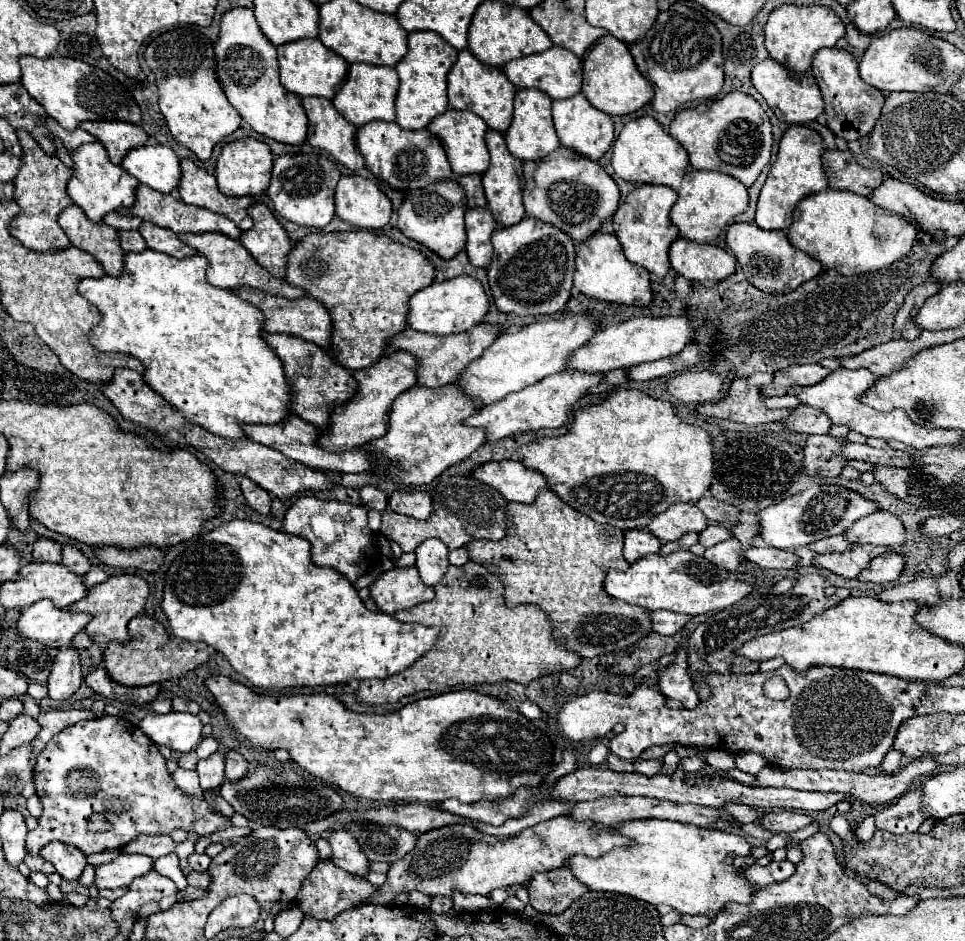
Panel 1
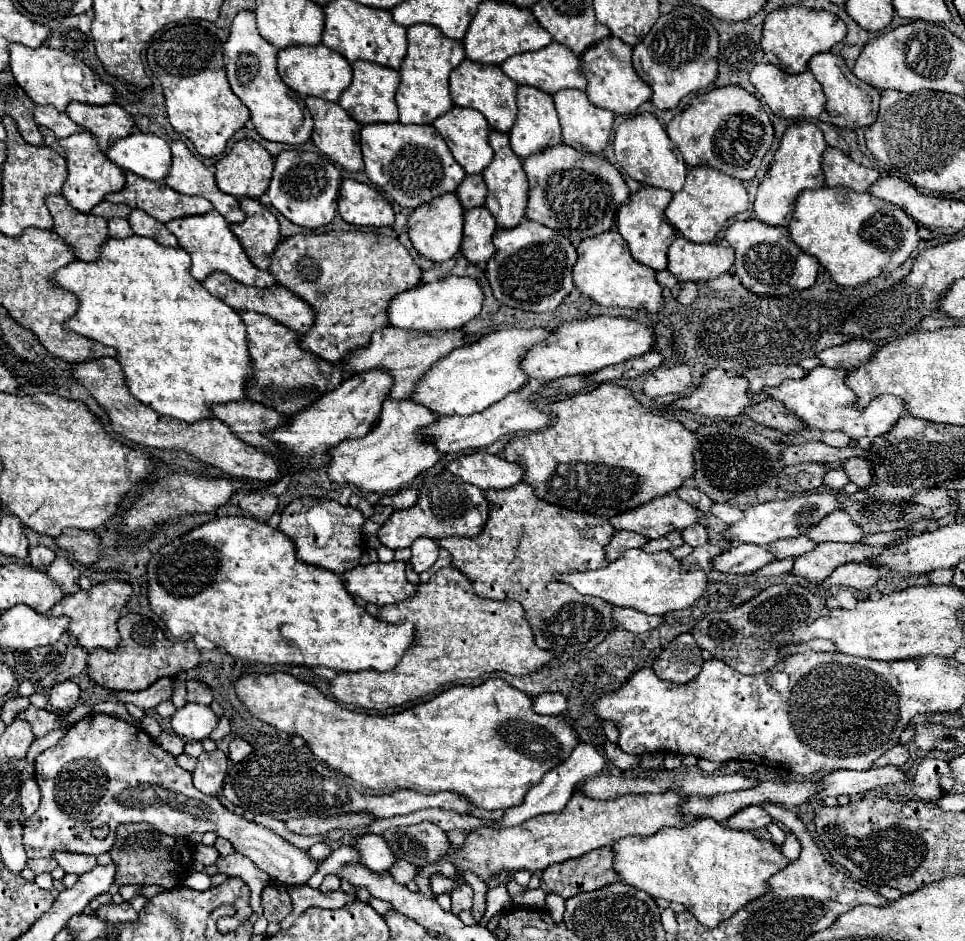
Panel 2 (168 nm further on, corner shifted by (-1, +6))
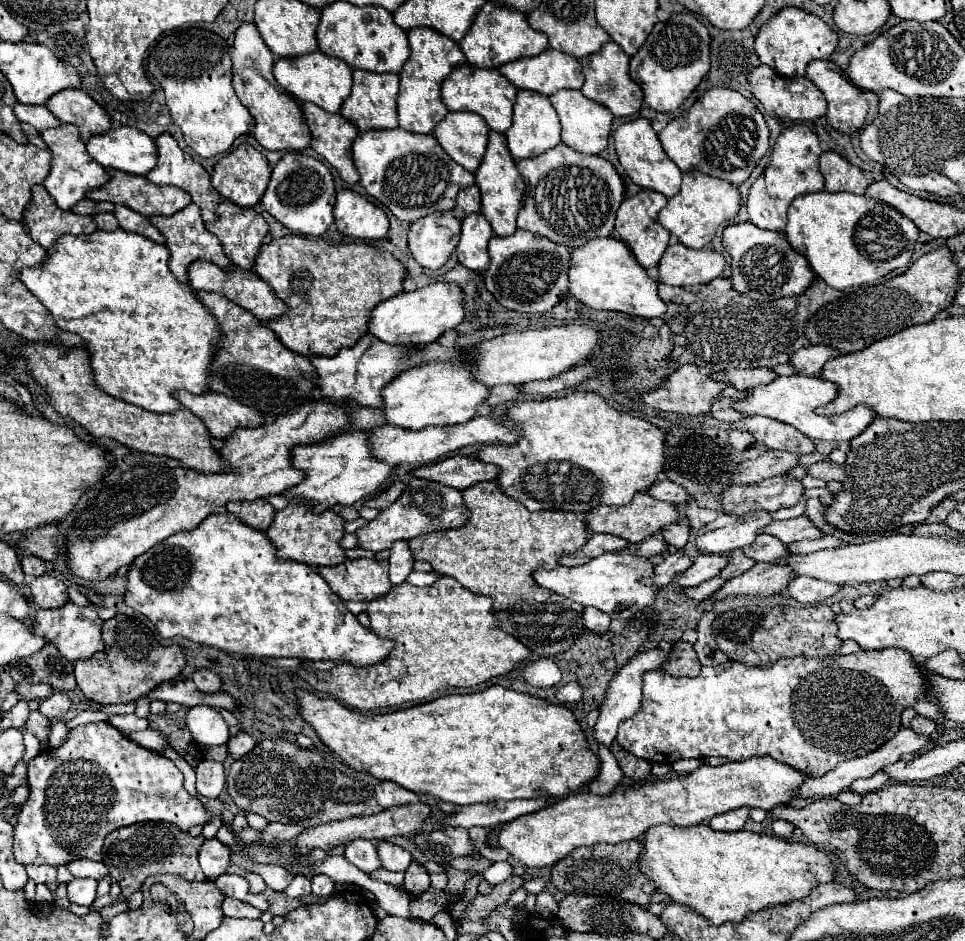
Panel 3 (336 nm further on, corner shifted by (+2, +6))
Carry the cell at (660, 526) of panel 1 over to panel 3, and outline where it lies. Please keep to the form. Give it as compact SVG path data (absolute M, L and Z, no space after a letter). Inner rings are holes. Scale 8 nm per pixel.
M646 492L642 494L636 494L634 500L626 506L598 506L594 510L590 510L584 520L588 524L588 530L592 532L608 532L608 534L616 534L620 538L626 538L628 542L642 542L644 538L656 534L658 530L662 530L664 526L668 524L676 524L680 522L680 512L676 508L676 504L668 504L668 502L662 502L662 500L656 500L652 496L648 496Z

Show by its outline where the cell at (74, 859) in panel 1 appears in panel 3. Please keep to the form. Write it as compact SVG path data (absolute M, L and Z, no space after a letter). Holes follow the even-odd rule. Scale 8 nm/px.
M74 860L72 864L66 864L66 868L70 870L70 874L74 878L102 878L104 874L108 874L106 866L102 862L94 862L94 860Z

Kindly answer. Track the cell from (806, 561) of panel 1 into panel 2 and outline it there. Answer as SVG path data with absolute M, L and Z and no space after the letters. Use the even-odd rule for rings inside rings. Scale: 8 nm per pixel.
M787 558L783 560L775 560L763 568L755 572L755 575L758 577L761 576L776 576L782 573L790 572L793 568L795 558Z

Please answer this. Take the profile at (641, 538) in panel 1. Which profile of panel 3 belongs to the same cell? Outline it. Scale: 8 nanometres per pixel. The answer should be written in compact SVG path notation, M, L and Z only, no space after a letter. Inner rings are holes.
M592 534L584 548L580 548L574 556L560 558L560 564L566 564L566 566L586 564L588 560L592 560L596 556L602 556L604 552L622 552L622 550L626 550L626 546L628 546L628 542L626 540L620 540L620 536Z

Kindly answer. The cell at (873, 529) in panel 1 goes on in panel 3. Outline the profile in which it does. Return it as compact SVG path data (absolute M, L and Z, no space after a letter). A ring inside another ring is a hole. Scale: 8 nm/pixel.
M800 516L800 518L794 518L794 520L776 520L774 524L766 526L764 532L776 536L784 544L792 544L792 542L800 542L800 540L806 540L806 538L822 538L824 536L824 532L818 530L818 526L808 516Z

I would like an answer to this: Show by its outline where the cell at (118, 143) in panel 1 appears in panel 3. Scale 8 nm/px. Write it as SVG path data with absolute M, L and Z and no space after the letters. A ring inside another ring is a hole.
M68 88L56 96L52 96L46 106L52 110L52 114L64 122L74 124L80 128L80 138L86 142L96 134L108 132L112 128L112 120L108 112L90 98L84 90Z

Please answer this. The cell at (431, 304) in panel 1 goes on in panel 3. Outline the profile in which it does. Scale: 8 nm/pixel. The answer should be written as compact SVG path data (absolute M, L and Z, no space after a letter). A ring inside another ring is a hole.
M434 282L414 292L402 292L380 302L370 318L370 334L390 344L426 346L436 342L446 330L456 328L464 320L464 292L448 282Z

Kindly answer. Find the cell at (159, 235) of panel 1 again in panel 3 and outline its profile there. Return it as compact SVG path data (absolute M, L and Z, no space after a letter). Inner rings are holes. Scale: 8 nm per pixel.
M120 204L120 206L116 206L114 216L118 218L120 226L124 226L124 230L128 230L128 232L136 232L136 234L142 234L142 236L150 238L150 240L156 242L156 244L166 244L164 234L162 234L156 226L152 226L150 220L148 220L146 216L138 214L136 210L132 210L132 208Z

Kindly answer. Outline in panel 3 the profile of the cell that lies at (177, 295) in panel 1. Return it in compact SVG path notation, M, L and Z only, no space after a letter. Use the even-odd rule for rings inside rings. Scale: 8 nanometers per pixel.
M118 228L116 232L106 232L106 230L96 230L94 234L86 236L62 236L54 248L48 250L48 260L38 266L38 268L24 268L20 274L20 280L26 284L28 290L32 290L32 294L38 296L38 300L42 300L46 304L46 308L50 310L54 322L58 324L60 330L64 332L74 332L80 338L84 338L88 342L88 352L92 358L92 368L94 368L94 376L96 376L96 384L108 392L110 396L116 396L124 402L130 402L134 406L140 406L144 410L150 412L176 412L180 408L184 408L180 404L180 400L176 400L172 394L178 390L188 390L192 394L204 394L208 392L208 372L212 368L212 360L216 356L216 348L220 348L220 340L224 338L224 334L220 332L220 324L216 324L216 318L212 316L212 312L208 312L208 308L204 308L204 304L196 298L196 292L190 288L190 284L176 280L176 276L172 276L170 268L168 268L168 260L170 260L170 252L166 246L160 246L140 234L132 234L126 232L122 228Z

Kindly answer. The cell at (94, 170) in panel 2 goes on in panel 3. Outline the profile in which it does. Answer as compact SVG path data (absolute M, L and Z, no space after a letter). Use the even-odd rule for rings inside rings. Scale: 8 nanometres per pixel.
M62 124L60 128L42 130L40 136L44 138L44 142L52 152L52 170L44 182L44 188L50 192L50 196L56 200L56 204L62 210L72 210L72 206L78 204L80 198L84 200L90 190L100 188L110 180L106 168L102 168L102 164L96 164L96 160L88 156L86 144L80 140L80 130L76 126Z

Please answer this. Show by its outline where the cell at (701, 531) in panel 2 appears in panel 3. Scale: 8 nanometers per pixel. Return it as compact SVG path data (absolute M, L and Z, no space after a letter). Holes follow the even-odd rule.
M678 522L678 524L670 524L670 526L666 526L666 528L662 530L662 534L664 534L664 540L666 540L670 546L682 550L682 548L686 546L686 542L690 540L692 530L690 530L688 524Z

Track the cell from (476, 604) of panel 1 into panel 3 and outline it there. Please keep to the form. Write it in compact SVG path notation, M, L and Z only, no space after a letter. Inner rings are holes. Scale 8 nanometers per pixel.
M438 576L438 580L432 586L418 588L410 584L398 584L390 590L388 596L372 600L366 604L366 612L370 616L370 628L384 638L396 640L396 648L388 654L386 660L372 664L368 668L356 668L350 664L338 664L328 672L316 672L316 670L298 670L300 678L304 678L314 690L324 692L328 696L334 696L340 702L346 702L348 706L368 712L374 708L388 708L388 706L400 706L404 702L414 700L426 700L432 692L442 688L468 688L476 686L480 682L486 682L494 676L502 676L512 672L530 656L530 650L520 644L520 640L512 638L512 634L504 632L500 624L496 624L496 614L492 610L494 602L492 598L484 598L478 594L468 592L464 586L460 586L452 576Z

